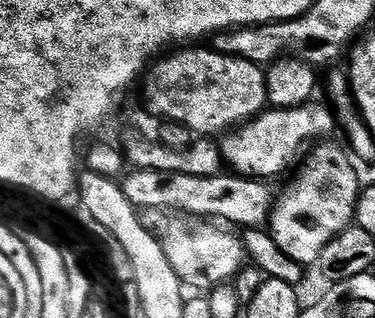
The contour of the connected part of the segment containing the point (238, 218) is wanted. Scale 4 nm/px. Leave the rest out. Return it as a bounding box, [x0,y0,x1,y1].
[121,169,272,228]

